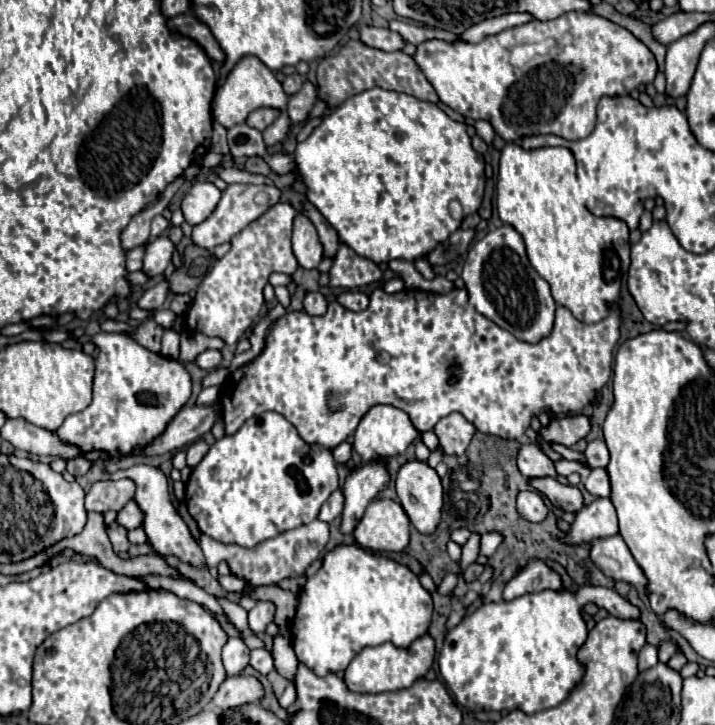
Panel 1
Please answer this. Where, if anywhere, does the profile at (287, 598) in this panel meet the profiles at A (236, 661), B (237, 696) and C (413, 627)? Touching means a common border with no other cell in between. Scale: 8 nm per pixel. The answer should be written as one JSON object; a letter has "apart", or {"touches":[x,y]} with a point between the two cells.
{"A":"apart","B":"apart","C":{"touches":[296,609]}}

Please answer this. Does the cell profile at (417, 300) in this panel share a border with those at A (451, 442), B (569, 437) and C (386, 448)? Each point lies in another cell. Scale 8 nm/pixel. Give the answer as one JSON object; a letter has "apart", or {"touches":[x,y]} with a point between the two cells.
{"A":{"touches":[456,412]},"B":{"touches":[564,414]},"C":{"touches":[394,407]}}

